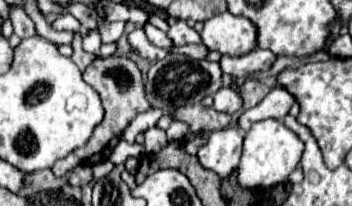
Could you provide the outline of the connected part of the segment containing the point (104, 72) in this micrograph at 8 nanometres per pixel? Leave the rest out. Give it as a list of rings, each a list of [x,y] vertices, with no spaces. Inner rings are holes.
[[[115,55],[113,57],[105,57],[105,59],[103,57],[97,57],[97,61],[93,61],[83,71],[83,81],[87,85],[91,85],[99,93],[101,103],[103,103],[103,109],[105,109],[105,117],[95,127],[91,139],[83,147],[71,151],[65,159],[59,159],[51,167],[51,171],[55,173],[55,177],[63,177],[65,173],[73,171],[77,165],[93,165],[93,163],[99,163],[99,161],[107,159],[109,153],[113,151],[113,147],[117,145],[119,135],[133,121],[133,117],[137,113],[143,113],[143,111],[149,109],[149,101],[145,99],[145,89],[143,89],[141,73],[139,73],[137,65],[131,59],[127,59],[127,57],[115,57]],[[123,79],[125,79],[125,83],[123,83]]]

